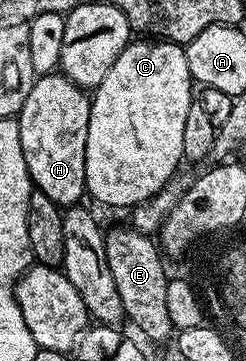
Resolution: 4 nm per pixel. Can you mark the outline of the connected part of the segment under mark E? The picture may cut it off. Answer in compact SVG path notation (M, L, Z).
M131 228L109 229L104 235L104 243L106 264L110 268L110 276L114 276L114 288L118 288L125 319L129 323L132 321L150 341L164 342L168 337L169 341L174 334L170 311L166 309L166 288L170 274L164 271L165 259L159 245L141 230Z

